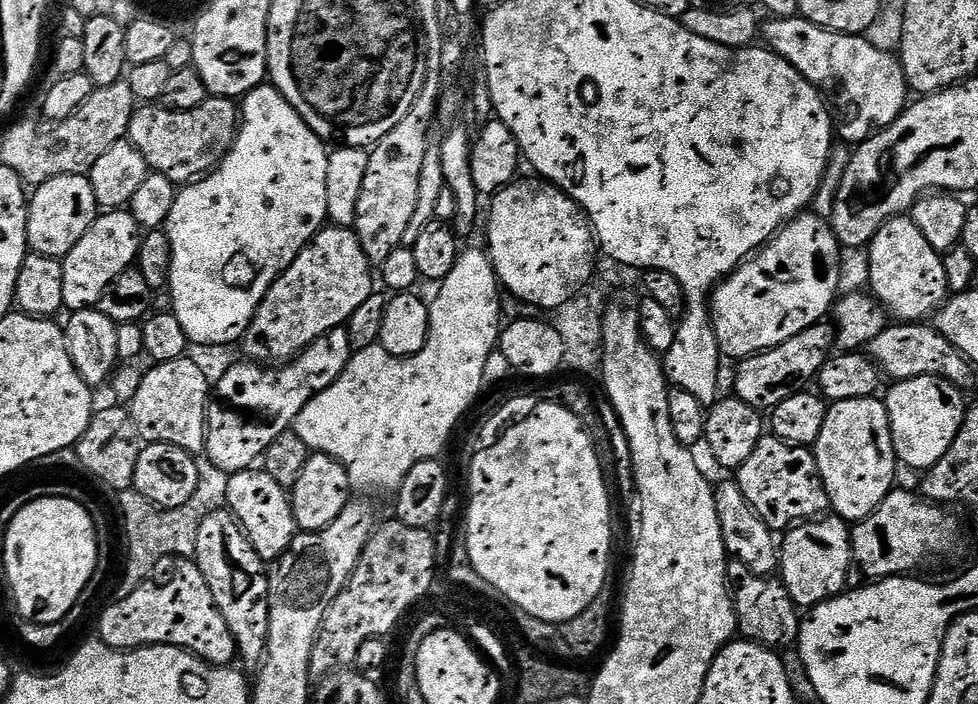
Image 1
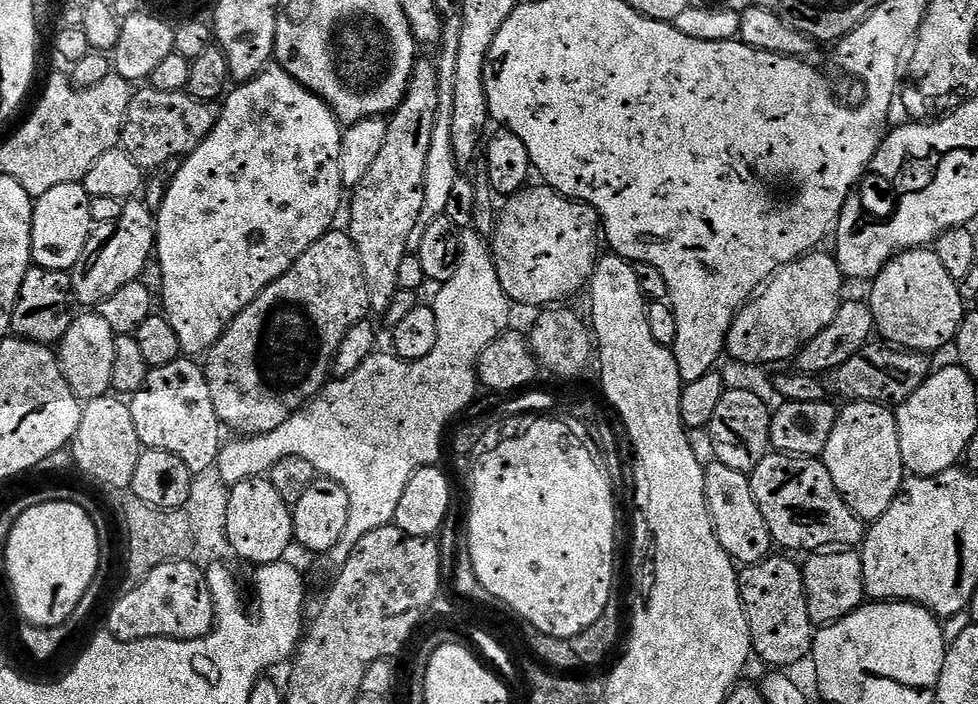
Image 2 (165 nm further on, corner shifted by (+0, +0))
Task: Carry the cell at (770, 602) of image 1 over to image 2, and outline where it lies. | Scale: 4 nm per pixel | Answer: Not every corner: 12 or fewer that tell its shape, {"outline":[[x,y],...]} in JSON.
{"outline":[[787,555],[739,573],[752,650],[807,661],[814,625]]}

